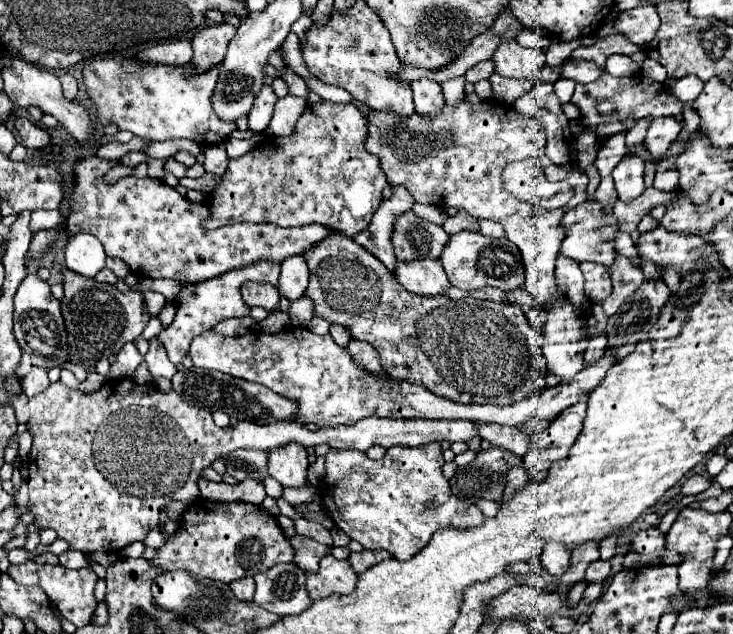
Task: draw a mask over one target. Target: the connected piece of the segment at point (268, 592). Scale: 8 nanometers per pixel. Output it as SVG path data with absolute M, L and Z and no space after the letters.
M276 564L256 576L254 602L278 616L300 614L312 598L306 590L306 574L296 564Z

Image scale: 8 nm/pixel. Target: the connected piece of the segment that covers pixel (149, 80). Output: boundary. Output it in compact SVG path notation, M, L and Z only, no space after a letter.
M110 58L92 60L86 64L84 84L98 108L98 118L104 126L114 122L120 130L128 130L134 136L154 142L168 138L188 138L200 146L210 146L224 142L236 128L234 122L222 122L210 106L218 70L220 66L214 66L204 74L182 76L182 66L132 64L132 60Z

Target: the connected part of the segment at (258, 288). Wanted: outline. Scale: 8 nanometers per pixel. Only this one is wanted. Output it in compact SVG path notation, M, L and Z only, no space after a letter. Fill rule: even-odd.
M258 282L244 284L242 286L242 298L244 298L244 302L250 308L252 306L260 306L260 308L264 308L268 312L276 310L278 302L280 302L276 286L272 286L272 284L258 284Z

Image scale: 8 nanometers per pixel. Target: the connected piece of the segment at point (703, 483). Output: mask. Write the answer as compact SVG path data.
M694 474L694 476L690 476L690 478L680 486L680 494L684 494L684 496L696 496L696 494L704 492L710 484L712 484L712 480L704 478L704 476L700 476L700 474Z

